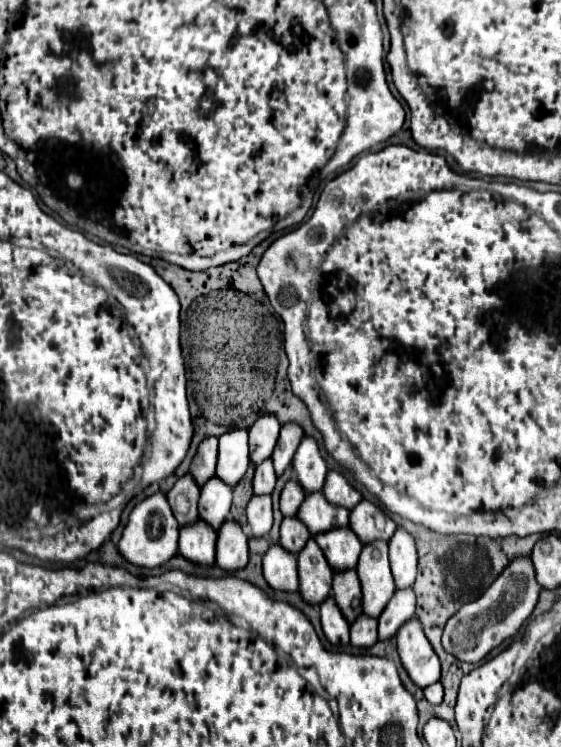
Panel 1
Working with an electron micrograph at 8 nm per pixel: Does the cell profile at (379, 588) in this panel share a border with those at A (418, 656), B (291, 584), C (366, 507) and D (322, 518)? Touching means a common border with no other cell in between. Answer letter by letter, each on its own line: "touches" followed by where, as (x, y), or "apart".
A: apart
B: apart
C: touches (374, 541)
D: apart

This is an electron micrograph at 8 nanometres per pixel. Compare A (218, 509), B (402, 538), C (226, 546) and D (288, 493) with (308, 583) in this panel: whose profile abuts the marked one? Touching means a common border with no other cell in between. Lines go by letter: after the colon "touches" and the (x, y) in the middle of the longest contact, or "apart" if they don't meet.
A: apart
B: apart
C: apart
D: apart

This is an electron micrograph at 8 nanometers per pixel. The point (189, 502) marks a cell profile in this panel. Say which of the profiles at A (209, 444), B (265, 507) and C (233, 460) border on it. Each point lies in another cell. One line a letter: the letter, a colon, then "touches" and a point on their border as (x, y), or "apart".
A: touches (195, 479)
B: apart
C: apart

